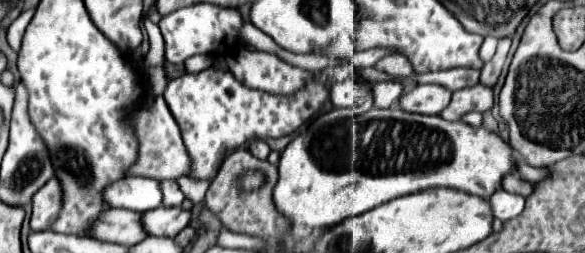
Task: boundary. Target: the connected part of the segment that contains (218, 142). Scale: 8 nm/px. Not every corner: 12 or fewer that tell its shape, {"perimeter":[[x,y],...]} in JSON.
{"perimeter":[[207,68],[163,98],[191,158],[213,180],[227,150],[295,132],[329,98],[249,90]]}

